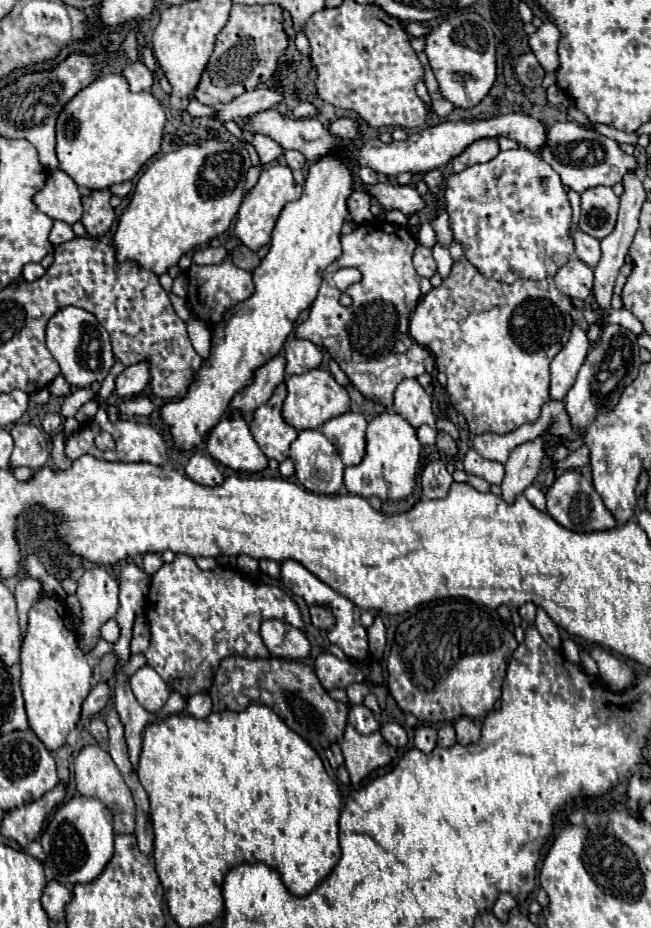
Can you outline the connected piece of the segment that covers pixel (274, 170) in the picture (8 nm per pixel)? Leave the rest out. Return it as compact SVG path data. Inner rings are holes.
M271 166L265 168L259 176L259 182L255 184L255 188L245 196L239 214L237 214L237 222L235 222L235 236L249 248L249 250L259 250L261 246L271 242L271 232L273 226L279 218L279 212L283 210L283 206L287 202L299 200L301 198L301 186L293 180L293 174L287 166Z

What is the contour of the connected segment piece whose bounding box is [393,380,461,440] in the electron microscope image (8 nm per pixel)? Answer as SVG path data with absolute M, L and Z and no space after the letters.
M403 380L395 390L393 410L401 414L409 424L421 426L429 424L435 430L445 430L455 440L459 440L459 428L453 426L449 420L437 420L431 410L431 396L423 390L417 380Z

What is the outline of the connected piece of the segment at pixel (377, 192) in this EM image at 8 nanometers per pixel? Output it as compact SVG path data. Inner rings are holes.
M377 184L367 186L369 194L375 196L385 210L401 210L405 216L415 212L425 212L427 204L421 194L413 186L391 186L391 184Z

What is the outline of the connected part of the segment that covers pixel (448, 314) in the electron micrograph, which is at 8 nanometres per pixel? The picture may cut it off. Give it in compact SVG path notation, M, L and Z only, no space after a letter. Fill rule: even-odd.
M461 258L459 264L453 266L451 274L447 280L443 280L443 284L439 288L433 288L427 296L421 298L421 302L417 304L413 316L411 316L411 326L409 326L409 334L413 336L413 340L421 346L425 346L427 350L431 350L431 354L435 356L435 362L437 362L437 368L439 370L445 370L447 374L447 392L449 392L449 398L451 398L451 404L463 412L463 416L467 418L467 424L469 424L469 432L471 434L485 434L485 432L495 432L495 434L507 434L507 432L513 432L515 428L519 428L521 424L531 424L533 420L539 418L539 412L541 412L541 406L549 400L549 364L551 360L559 354L559 350L563 348L563 344L569 340L569 332L571 332L571 326L573 326L573 320L569 316L573 304L571 304L571 298L561 294L557 288L555 288L555 282L553 278L545 278L545 280L517 280L513 284L503 284L503 282L495 282L495 280L489 280L485 276L481 276L465 258Z

